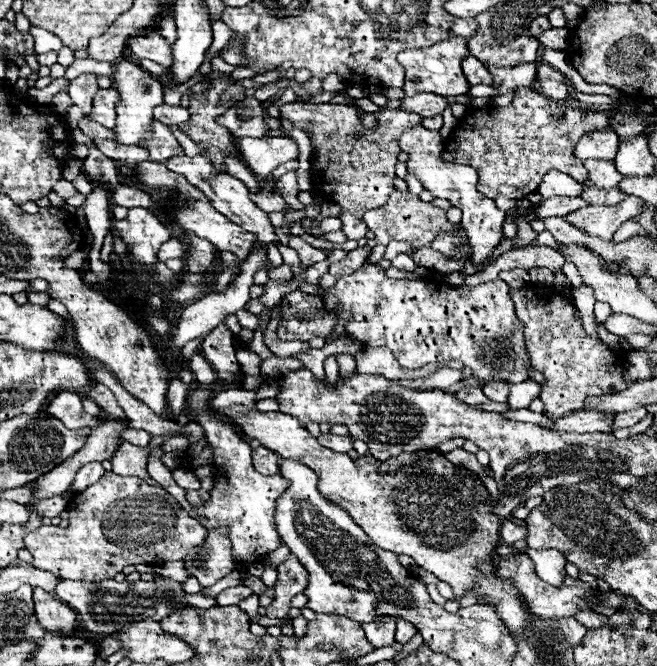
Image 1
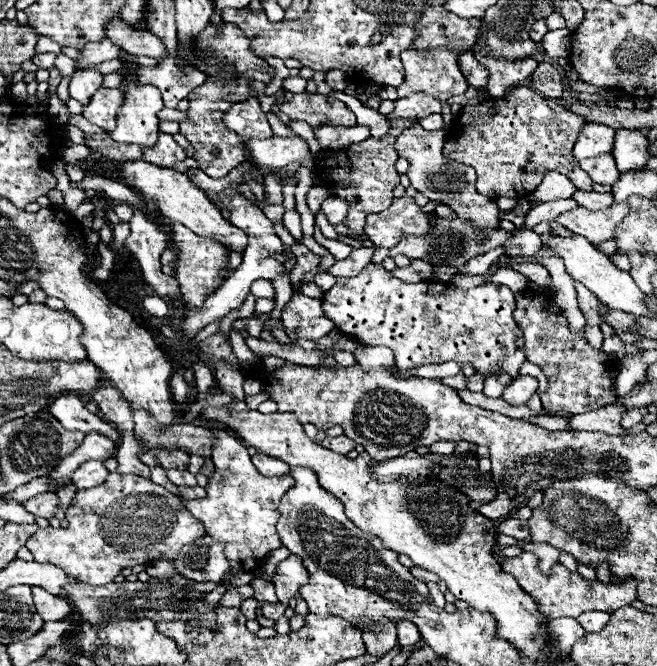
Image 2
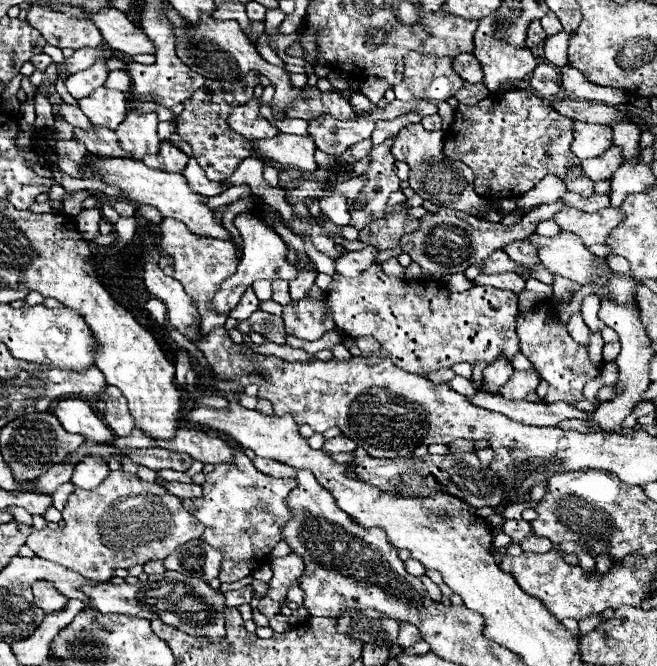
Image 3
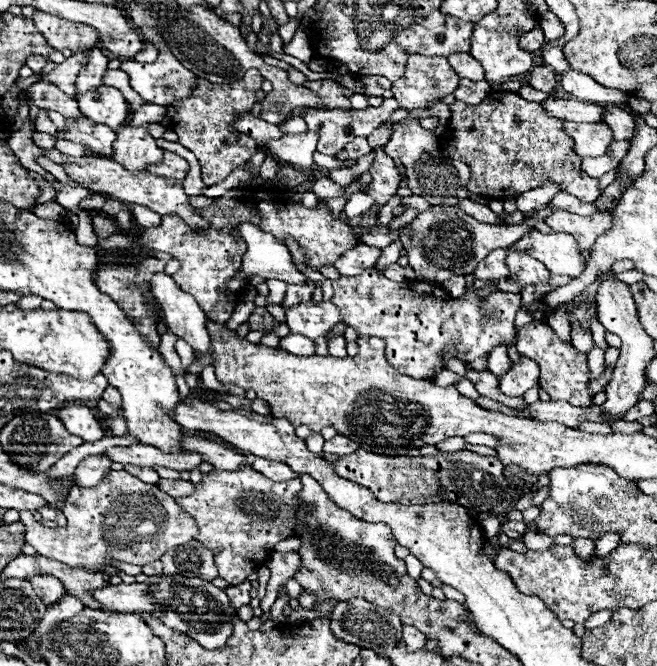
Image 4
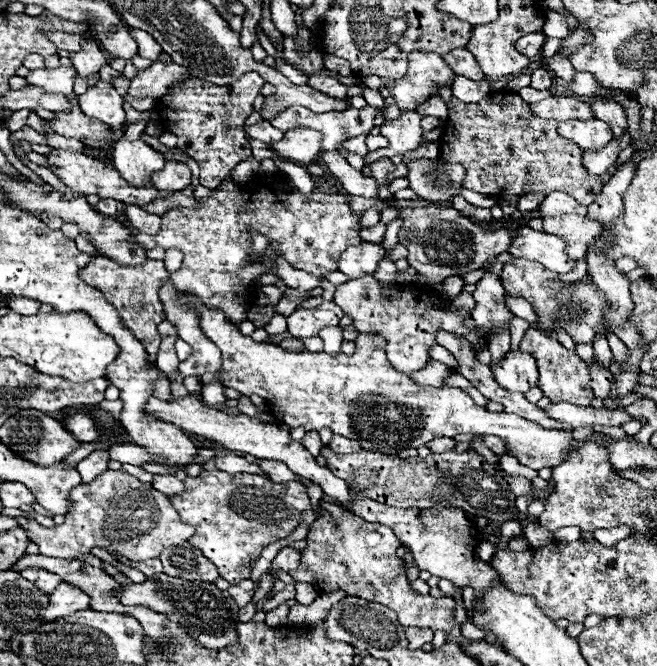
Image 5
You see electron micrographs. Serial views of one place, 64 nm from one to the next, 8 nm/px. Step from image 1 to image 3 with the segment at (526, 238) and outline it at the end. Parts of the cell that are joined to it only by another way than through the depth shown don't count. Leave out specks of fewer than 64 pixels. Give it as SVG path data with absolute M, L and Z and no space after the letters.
M520 240L520 242L512 242L512 246L506 246L504 252L510 256L510 260L514 260L518 266L526 266L526 268L532 268L532 266L538 266L540 260L536 256L536 248L526 242L526 240Z

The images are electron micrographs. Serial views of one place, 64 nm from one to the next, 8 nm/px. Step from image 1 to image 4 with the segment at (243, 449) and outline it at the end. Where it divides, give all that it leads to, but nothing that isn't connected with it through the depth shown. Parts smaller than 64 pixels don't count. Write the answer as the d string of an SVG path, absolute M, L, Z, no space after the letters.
M252 468L238 472L212 470L202 476L202 482L194 484L194 494L174 500L198 524L196 540L212 552L220 578L236 586L268 558L266 552L270 548L292 536L300 506L296 496L300 490L302 482L298 478L272 482Z

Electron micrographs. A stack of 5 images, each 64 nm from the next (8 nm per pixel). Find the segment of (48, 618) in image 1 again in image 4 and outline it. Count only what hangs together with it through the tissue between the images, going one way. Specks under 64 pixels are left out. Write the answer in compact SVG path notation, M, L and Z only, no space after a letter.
M32 574L28 580L34 586L36 594L44 600L44 604L56 602L64 592L62 582L58 578L54 578L54 576L50 576L50 574Z

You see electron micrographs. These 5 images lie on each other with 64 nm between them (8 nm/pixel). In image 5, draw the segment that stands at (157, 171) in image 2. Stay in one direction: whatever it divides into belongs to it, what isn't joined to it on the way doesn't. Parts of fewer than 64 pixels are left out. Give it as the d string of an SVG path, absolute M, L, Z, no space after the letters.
M54 150L48 154L48 164L52 168L52 172L58 176L58 180L68 186L72 192L82 192L84 196L88 194L96 194L100 200L106 198L114 198L114 200L122 200L126 204L148 204L156 198L162 198L162 192L156 190L154 186L150 188L134 188L128 186L128 182L124 182L124 178L120 178L120 172L114 170L112 164L104 164L96 158L90 158L82 152L68 152L68 150Z

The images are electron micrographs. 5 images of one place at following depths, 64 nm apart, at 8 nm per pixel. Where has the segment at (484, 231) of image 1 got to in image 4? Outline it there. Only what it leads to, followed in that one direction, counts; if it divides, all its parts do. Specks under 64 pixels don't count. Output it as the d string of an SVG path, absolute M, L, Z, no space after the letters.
M404 118L400 120L390 134L390 142L384 146L384 152L390 158L398 158L404 166L406 166L406 178L410 184L410 190L416 196L426 198L432 206L456 206L458 200L468 198L468 178L470 178L470 170L466 164L458 162L458 164L444 164L442 154L438 152L438 138L432 136L430 130L424 130L418 122L418 118Z

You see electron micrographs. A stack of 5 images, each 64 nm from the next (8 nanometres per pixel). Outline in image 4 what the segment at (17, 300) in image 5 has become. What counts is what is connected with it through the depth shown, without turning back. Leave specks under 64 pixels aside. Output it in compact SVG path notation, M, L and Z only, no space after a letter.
M24 296L21 299L19 299L17 302L15 302L15 305L24 310L32 310L37 309L41 307L43 299L39 296Z

